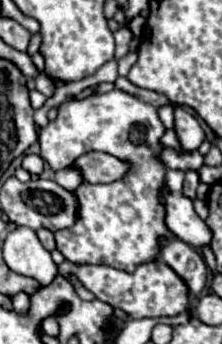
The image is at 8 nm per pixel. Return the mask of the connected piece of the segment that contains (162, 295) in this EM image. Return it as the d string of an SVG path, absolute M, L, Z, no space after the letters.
M162 259L144 263L134 273L118 271L106 265L74 265L70 261L60 263L60 275L68 277L68 273L74 273L96 295L96 299L112 307L118 307L114 309L114 315L124 324L129 320L126 313L132 319L144 319L144 317L174 317L188 309L188 287L184 285L182 279L178 279L178 275L174 275L174 271Z

